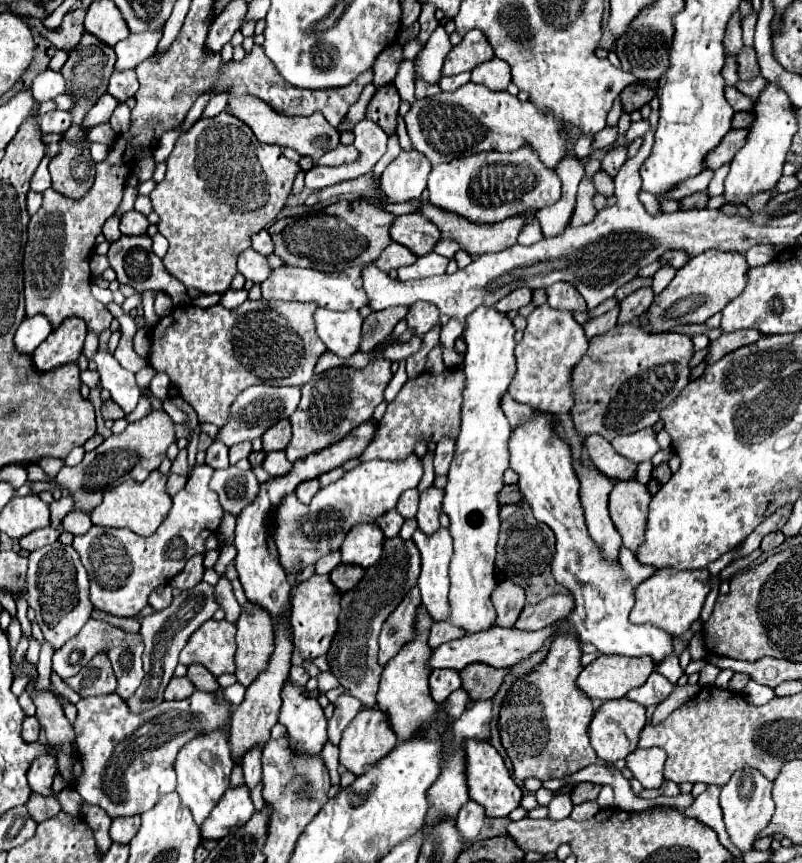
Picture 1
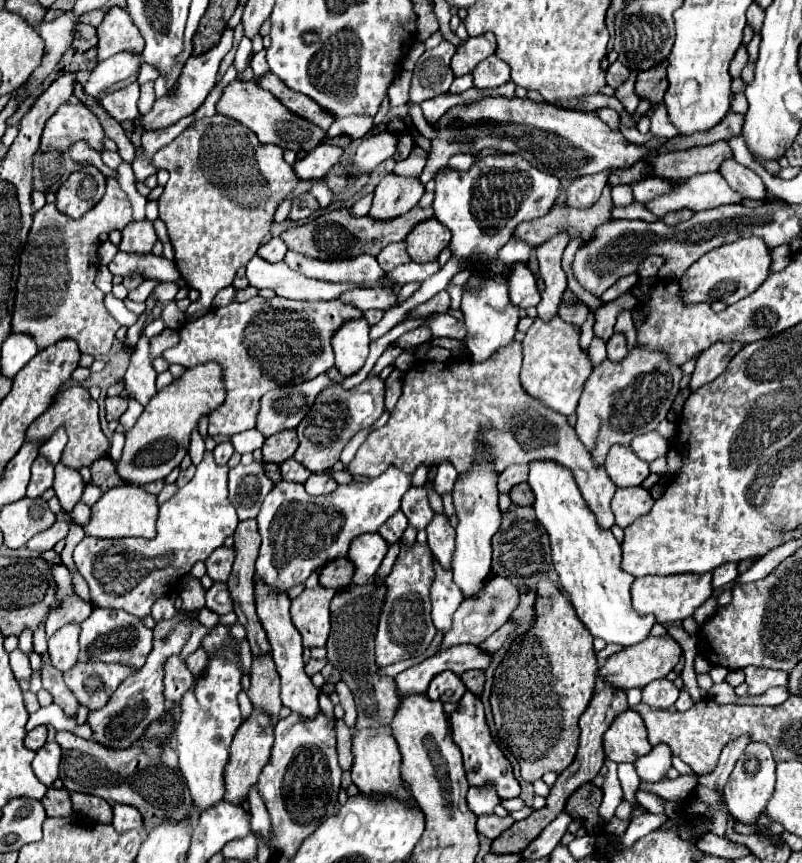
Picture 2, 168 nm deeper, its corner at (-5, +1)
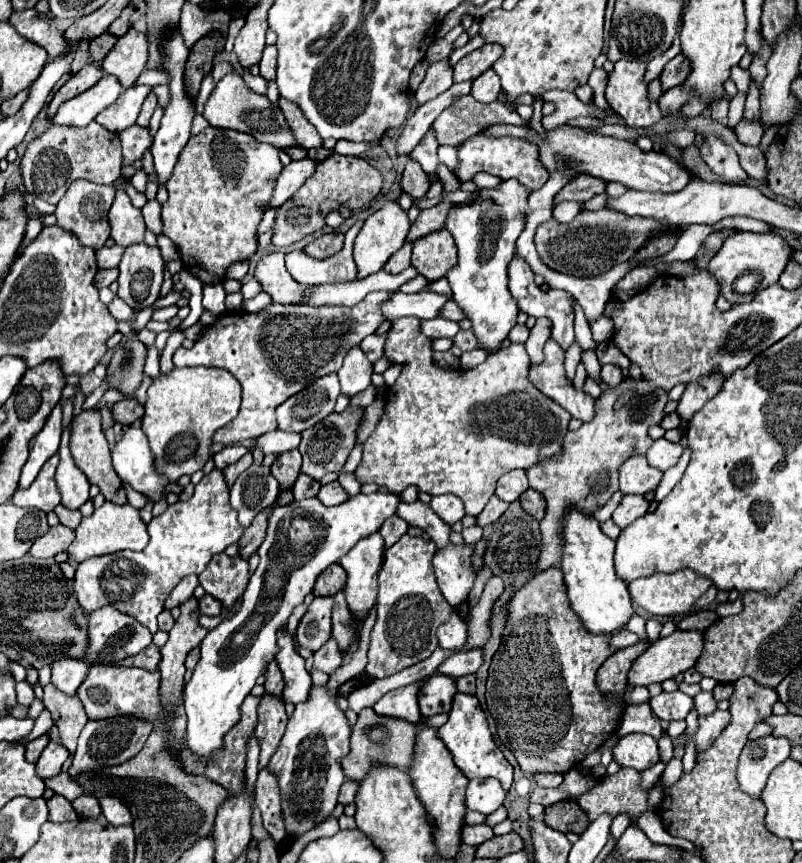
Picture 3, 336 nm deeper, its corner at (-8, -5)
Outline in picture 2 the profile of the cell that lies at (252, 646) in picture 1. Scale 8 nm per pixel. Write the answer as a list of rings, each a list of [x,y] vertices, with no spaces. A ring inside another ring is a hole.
[[[271,652],[255,656],[251,664],[251,688],[247,690],[251,702],[255,708],[265,708],[273,720],[277,722],[279,710],[281,710],[281,698],[279,698],[279,674],[275,670],[275,662],[271,658]]]

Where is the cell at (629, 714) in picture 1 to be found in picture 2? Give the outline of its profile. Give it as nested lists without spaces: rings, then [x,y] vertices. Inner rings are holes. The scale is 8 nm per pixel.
[[[625,710],[611,722],[603,736],[603,748],[613,762],[635,762],[651,750],[643,718],[635,710]]]

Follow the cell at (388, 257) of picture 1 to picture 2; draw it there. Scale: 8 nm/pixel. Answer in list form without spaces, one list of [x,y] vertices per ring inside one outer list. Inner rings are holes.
[[[393,242],[393,244],[385,246],[385,248],[379,252],[377,262],[379,262],[379,266],[381,266],[385,272],[391,272],[391,270],[395,270],[395,268],[401,266],[401,264],[411,262],[411,258],[409,258],[409,254],[407,254],[407,250],[405,250],[405,242]]]

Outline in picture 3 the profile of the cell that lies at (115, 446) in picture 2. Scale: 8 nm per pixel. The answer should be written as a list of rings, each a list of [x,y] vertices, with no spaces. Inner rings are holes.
[[[124,484],[124,490],[128,492],[128,504],[130,504],[130,506],[134,506],[136,510],[142,510],[142,508],[148,504],[148,500],[146,500],[142,494],[134,492],[128,484]]]

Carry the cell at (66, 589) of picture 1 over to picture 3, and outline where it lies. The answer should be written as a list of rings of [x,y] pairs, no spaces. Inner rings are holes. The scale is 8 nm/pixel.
[[[56,660],[52,664],[52,684],[66,696],[76,696],[86,674],[88,664],[84,660]]]

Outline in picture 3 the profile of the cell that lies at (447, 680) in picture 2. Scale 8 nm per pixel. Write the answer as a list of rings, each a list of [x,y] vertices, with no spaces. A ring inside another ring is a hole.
[[[440,674],[430,676],[418,692],[420,714],[424,718],[430,718],[434,714],[448,714],[454,694],[456,694],[454,678],[440,676]]]

